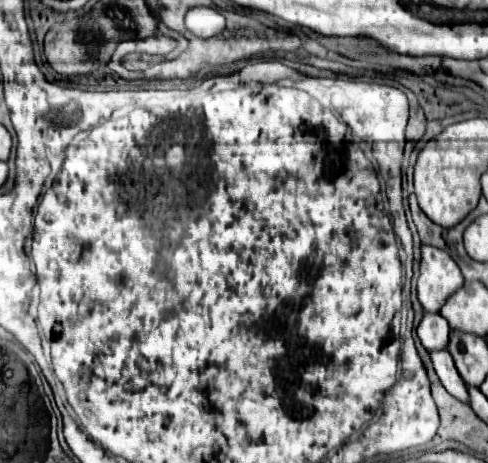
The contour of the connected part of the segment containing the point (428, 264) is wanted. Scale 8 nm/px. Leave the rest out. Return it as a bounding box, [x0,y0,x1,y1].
[418,246,464,312]

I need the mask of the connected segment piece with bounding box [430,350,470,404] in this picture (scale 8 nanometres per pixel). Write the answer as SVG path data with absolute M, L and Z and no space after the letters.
M438 350L438 352L432 352L430 358L432 358L432 364L434 364L436 374L440 376L442 386L444 386L454 398L458 398L460 402L468 404L468 402L470 402L468 388L466 388L462 376L458 374L458 370L456 370L456 366L454 366L454 360L452 360L450 352L448 352L448 350Z

